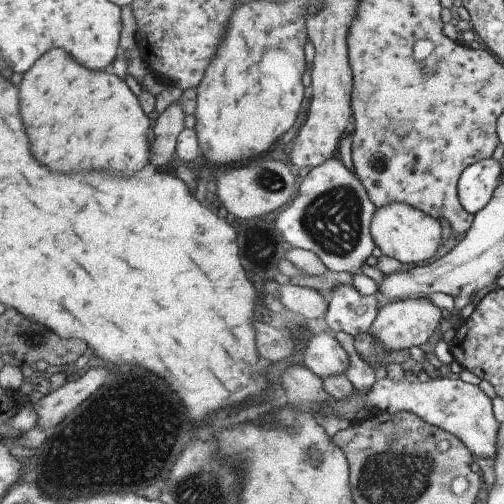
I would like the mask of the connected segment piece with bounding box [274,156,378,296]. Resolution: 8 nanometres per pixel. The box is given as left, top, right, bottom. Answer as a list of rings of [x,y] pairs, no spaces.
[[[333,156],[302,178],[296,195],[276,216],[275,231],[291,246],[313,252],[327,270],[351,274],[357,292],[369,296],[378,291],[377,284],[362,271],[365,260],[373,252],[368,226],[374,207],[356,174],[341,163],[339,156]]]

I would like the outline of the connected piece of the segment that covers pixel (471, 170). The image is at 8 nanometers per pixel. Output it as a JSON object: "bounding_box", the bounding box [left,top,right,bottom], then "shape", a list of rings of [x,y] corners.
{"bounding_box":[456,157,501,215],"shape":[[[492,157],[470,164],[458,176],[456,193],[461,206],[474,215],[490,199],[501,176],[499,161]]]}

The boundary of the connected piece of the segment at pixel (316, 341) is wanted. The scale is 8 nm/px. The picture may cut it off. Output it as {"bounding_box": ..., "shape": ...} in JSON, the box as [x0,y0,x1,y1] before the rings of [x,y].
{"bounding_box":[302,327,349,380],"shape":[[[324,327],[318,328],[307,340],[302,352],[303,365],[321,380],[327,376],[339,376],[347,370],[349,359],[346,350]]]}

